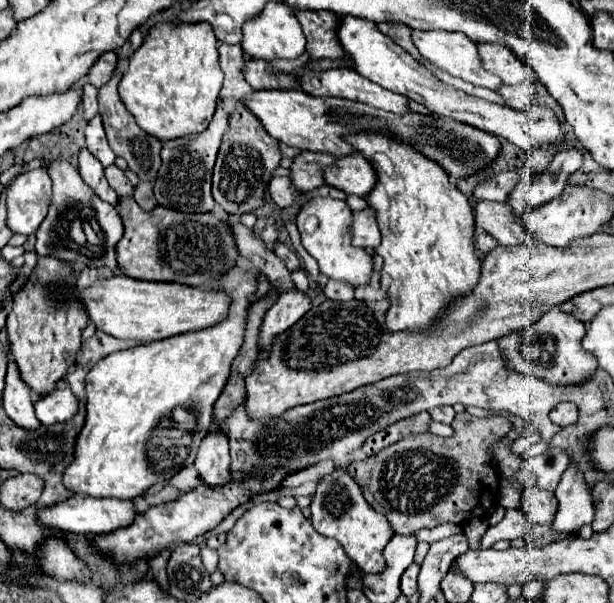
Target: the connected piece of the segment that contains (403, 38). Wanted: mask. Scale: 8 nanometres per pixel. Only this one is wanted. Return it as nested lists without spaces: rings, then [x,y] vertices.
[[[383,22],[383,24],[377,24],[379,30],[383,30],[383,34],[387,34],[389,38],[393,38],[399,46],[407,48],[407,52],[411,54],[416,60],[422,59],[418,49],[411,40],[411,28],[405,26],[405,24],[395,24],[395,22]]]

